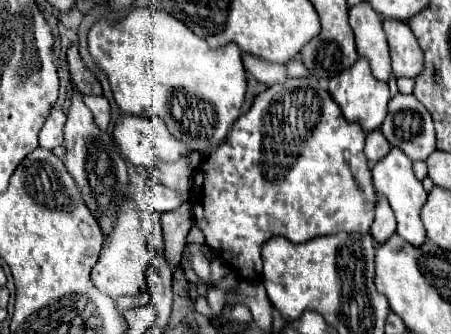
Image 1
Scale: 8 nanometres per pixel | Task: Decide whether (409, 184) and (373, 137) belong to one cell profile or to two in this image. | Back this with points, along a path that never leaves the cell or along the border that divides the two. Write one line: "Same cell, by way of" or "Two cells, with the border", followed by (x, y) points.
Two cells, with the border (372, 165), (376, 162), (383, 161), (383, 159), (387, 157), (389, 153), (391, 153), (391, 149), (393, 147)

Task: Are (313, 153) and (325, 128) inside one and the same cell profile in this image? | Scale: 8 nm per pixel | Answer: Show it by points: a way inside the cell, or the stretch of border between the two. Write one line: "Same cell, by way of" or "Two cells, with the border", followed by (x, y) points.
Same cell, by way of (317, 141)

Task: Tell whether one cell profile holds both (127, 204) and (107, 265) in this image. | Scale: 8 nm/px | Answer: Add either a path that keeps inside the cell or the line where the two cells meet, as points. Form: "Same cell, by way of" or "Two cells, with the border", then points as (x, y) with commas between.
Same cell, by way of (120, 235)

